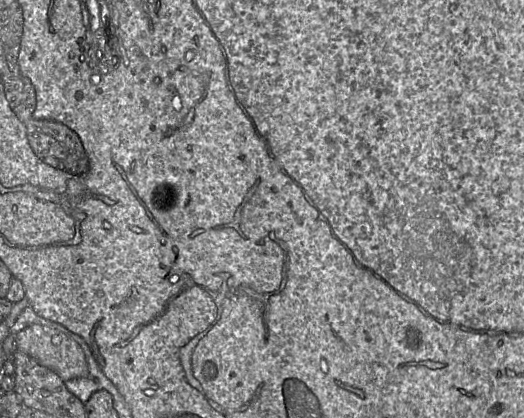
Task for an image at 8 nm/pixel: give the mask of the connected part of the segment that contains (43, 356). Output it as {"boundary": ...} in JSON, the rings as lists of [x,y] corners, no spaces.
{"boundary":[[[32,324],[16,334],[17,348],[54,371],[64,382],[88,376],[82,348],[57,329]]]}

